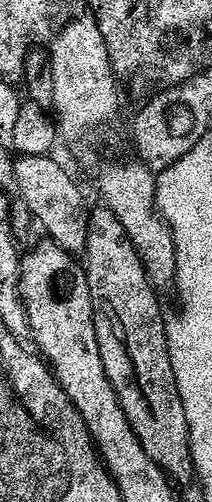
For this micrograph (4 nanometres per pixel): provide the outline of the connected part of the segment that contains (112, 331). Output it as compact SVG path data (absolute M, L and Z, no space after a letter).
M95 206L86 216L86 249L84 252L84 270L88 293L92 297L92 313L96 341L100 349L100 361L104 361L104 373L132 425L132 433L140 441L144 453L152 457L155 466L161 468L171 480L191 478L190 434L188 421L184 417L184 405L176 389L176 377L172 373L172 361L168 357L166 344L167 320L162 320L162 309L158 305L155 288L142 268L138 254L128 241L120 221L104 206Z

